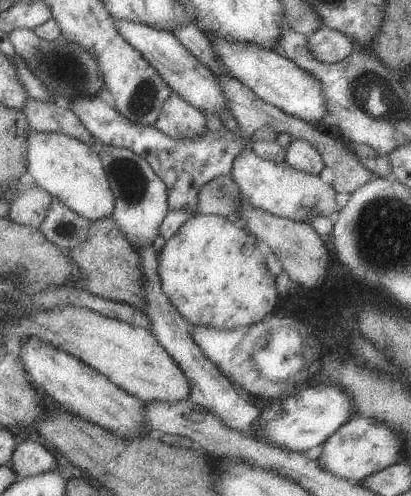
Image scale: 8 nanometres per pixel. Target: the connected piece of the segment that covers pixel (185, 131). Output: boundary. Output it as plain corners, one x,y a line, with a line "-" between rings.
173,91
172,96
164,102
154,127
164,132
165,136
192,138
204,134
207,125
204,114

